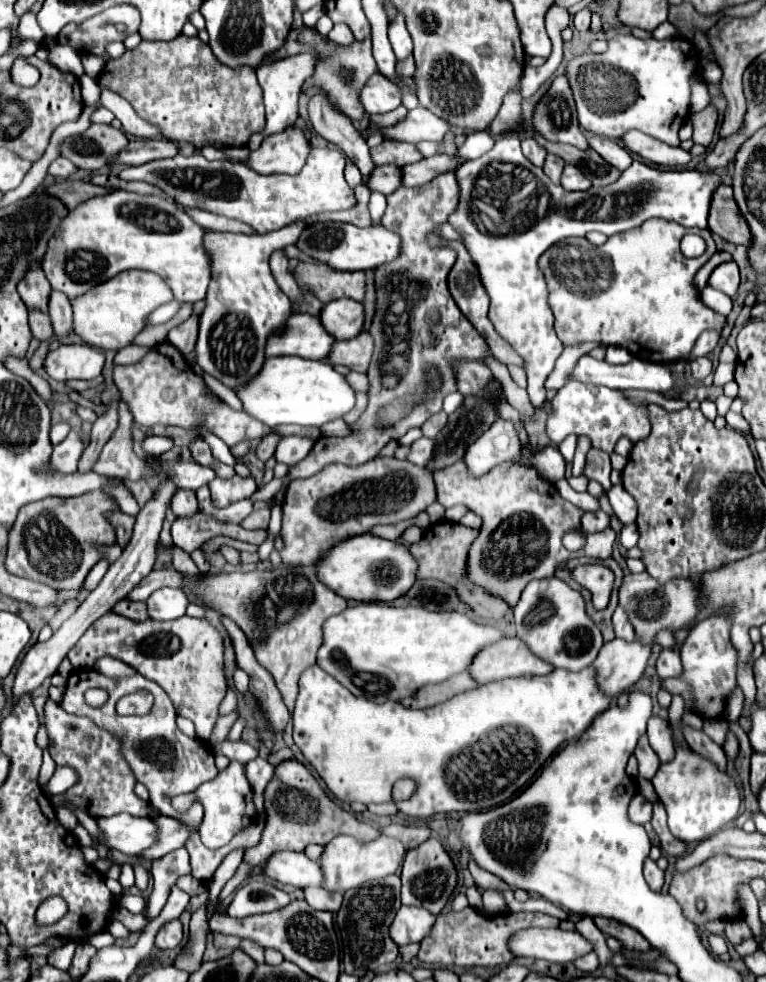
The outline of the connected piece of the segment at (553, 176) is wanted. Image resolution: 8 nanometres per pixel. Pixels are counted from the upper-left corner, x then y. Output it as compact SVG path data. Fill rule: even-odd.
M547 155L547 161L545 161L545 167L543 167L543 171L545 171L545 175L553 181L553 183L557 183L559 185L559 179L561 179L561 173L563 173L563 167L565 167L565 161L563 159L559 159L557 155Z

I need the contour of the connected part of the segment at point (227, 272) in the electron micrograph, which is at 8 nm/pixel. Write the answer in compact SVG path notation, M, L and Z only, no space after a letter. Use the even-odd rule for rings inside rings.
M291 223L267 235L237 235L237 233L205 229L205 251L209 251L209 259L211 259L211 283L207 291L207 307L201 313L201 321L199 321L199 339L195 345L197 365L203 371L215 375L219 381L223 381L231 389L235 389L239 383L247 383L255 373L259 373L265 361L263 349L265 349L267 337L281 331L285 319L291 313L289 297L277 287L271 275L269 257L275 249L283 249L295 243L303 227L305 223Z

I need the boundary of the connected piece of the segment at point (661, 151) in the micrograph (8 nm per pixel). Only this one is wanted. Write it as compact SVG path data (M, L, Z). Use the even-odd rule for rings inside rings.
M627 131L621 139L629 151L633 151L639 157L643 157L645 161L661 165L661 167L685 165L691 159L691 155L687 151L683 151L681 147L671 147L671 145L657 141L641 131Z

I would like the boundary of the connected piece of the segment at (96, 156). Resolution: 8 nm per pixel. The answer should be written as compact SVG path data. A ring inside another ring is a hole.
M93 123L87 131L67 137L61 143L59 153L77 167L95 171L107 165L107 161L115 157L125 145L127 137L121 129L115 129L113 125Z

